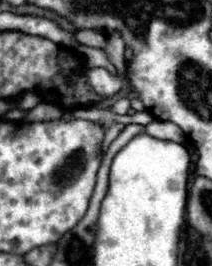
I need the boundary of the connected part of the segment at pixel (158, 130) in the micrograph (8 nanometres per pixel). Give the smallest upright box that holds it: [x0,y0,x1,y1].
[147,120,186,143]

